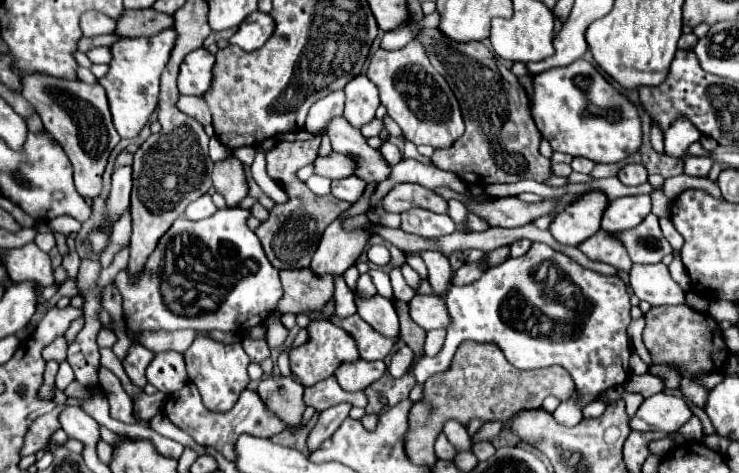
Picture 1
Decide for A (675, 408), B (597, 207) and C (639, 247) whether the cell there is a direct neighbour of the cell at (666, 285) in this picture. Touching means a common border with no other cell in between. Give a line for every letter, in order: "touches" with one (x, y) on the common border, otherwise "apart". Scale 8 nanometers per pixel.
A: apart
B: apart
C: touches (647, 263)

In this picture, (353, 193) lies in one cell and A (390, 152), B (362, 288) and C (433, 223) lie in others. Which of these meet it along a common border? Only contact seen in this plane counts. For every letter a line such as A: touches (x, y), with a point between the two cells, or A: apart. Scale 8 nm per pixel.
A: apart
B: apart
C: apart

